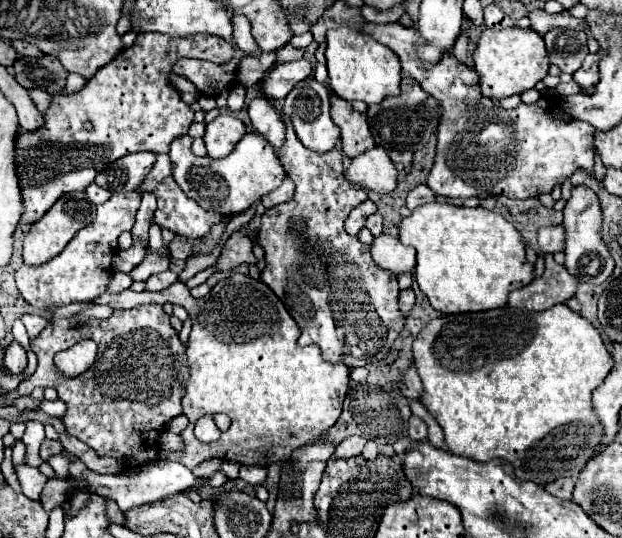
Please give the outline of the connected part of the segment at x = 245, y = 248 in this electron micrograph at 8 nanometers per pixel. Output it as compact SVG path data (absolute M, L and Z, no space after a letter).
M235 232L227 240L227 244L223 246L223 252L221 252L217 264L213 266L213 270L215 272L229 272L229 270L233 270L233 268L237 268L239 264L245 264L245 262L256 264L257 259L253 256L251 248L253 248L253 242L245 234Z

